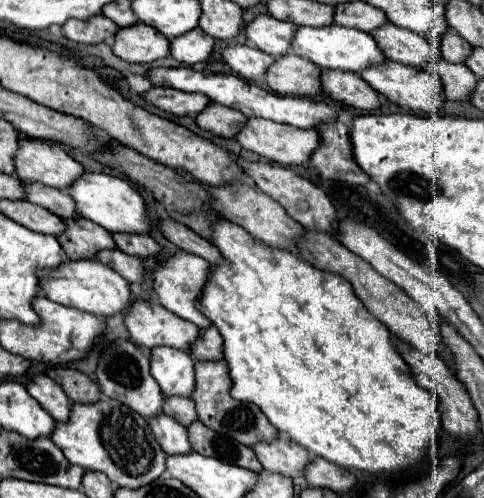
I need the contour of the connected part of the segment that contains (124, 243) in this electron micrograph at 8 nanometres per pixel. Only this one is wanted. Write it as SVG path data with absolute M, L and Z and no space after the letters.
M112 234L116 246L130 254L130 256L138 256L138 258L156 258L160 254L160 246L152 240L152 236L148 234Z

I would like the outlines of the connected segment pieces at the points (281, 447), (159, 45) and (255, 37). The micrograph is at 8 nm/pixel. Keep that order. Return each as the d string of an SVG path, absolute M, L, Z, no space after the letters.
M278 436L270 444L256 444L254 452L264 470L286 476L294 482L304 482L304 468L312 462L312 456L304 448L284 436Z
M134 24L116 32L114 54L126 62L154 62L170 54L170 40L148 24Z
M270 14L258 16L254 22L246 26L248 40L262 52L272 54L274 58L280 58L288 54L292 46L292 36L296 32L296 24L282 22L272 18Z

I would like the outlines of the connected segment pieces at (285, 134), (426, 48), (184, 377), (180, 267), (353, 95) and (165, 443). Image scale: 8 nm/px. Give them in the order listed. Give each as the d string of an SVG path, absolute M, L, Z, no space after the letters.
M250 118L244 128L234 136L236 142L250 150L256 152L268 160L274 160L278 164L290 166L290 164L304 164L308 162L310 154L314 152L314 148L318 146L318 132L314 130L300 130L296 126L288 126L288 124L278 124L272 120L264 120L264 118Z
M386 24L374 32L370 32L384 56L392 62L400 62L404 66L412 66L416 70L426 70L430 62L438 58L438 46L432 44L426 36L414 34L394 24Z
M152 348L150 372L164 396L190 398L196 388L194 360L188 352L178 352L176 348Z
M180 250L170 260L166 260L164 264L160 264L154 270L154 290L158 294L160 304L166 310L170 310L172 314L176 314L176 316L180 316L192 324L196 324L198 328L208 328L208 326L212 326L212 322L196 308L196 302L202 296L202 290L204 290L204 284L208 282L208 276L210 276L210 264L206 260Z
M322 70L322 90L330 100L356 110L378 110L382 106L380 94L352 72Z
M160 414L158 418L150 420L152 434L156 436L158 444L164 448L166 454L188 454L192 450L188 432L184 426L180 426L176 420L172 420L166 414Z

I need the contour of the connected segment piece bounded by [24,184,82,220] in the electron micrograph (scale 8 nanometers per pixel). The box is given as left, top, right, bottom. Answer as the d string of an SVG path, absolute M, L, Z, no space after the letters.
M24 184L26 186L26 196L28 202L38 204L52 214L68 220L68 218L82 218L80 212L76 212L76 202L70 198L70 194L58 192L56 188L48 188L44 184Z

